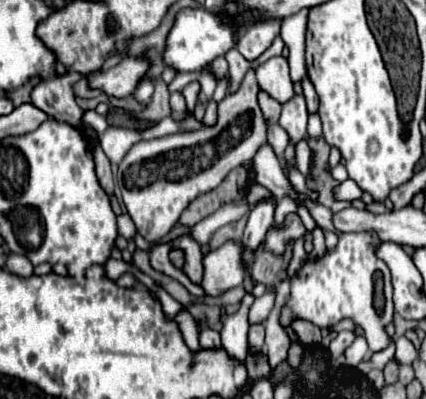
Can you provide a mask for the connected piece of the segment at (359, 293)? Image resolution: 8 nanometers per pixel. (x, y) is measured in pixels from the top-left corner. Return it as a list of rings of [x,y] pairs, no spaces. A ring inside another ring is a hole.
[[[351,232],[341,234],[339,244],[333,252],[327,252],[321,260],[307,260],[297,276],[291,278],[291,294],[281,310],[281,324],[289,326],[293,318],[311,320],[319,328],[331,328],[343,318],[351,318],[357,326],[365,330],[365,338],[369,342],[369,350],[383,350],[389,342],[385,334],[385,324],[394,317],[393,288],[390,271],[377,256],[375,246],[381,240],[371,232]],[[381,270],[384,280],[385,308],[379,314],[373,306],[375,302],[375,282],[373,274]]]

